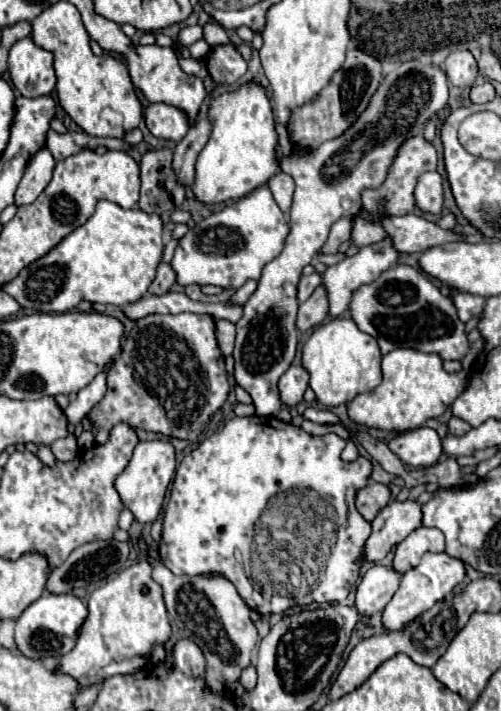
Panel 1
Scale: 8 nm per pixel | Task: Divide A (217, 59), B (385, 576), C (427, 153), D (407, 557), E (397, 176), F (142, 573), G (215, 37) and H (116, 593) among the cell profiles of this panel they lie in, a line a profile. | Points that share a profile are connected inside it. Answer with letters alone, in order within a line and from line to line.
A
B
C E
D
F H
G

